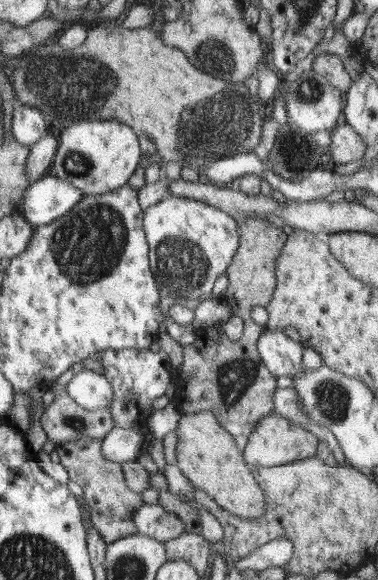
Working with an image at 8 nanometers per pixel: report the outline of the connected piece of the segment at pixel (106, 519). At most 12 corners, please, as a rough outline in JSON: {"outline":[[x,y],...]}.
{"outline":[[102,438],[65,442],[61,464],[84,488],[90,520],[107,543],[138,534],[146,505],[126,465]]}

